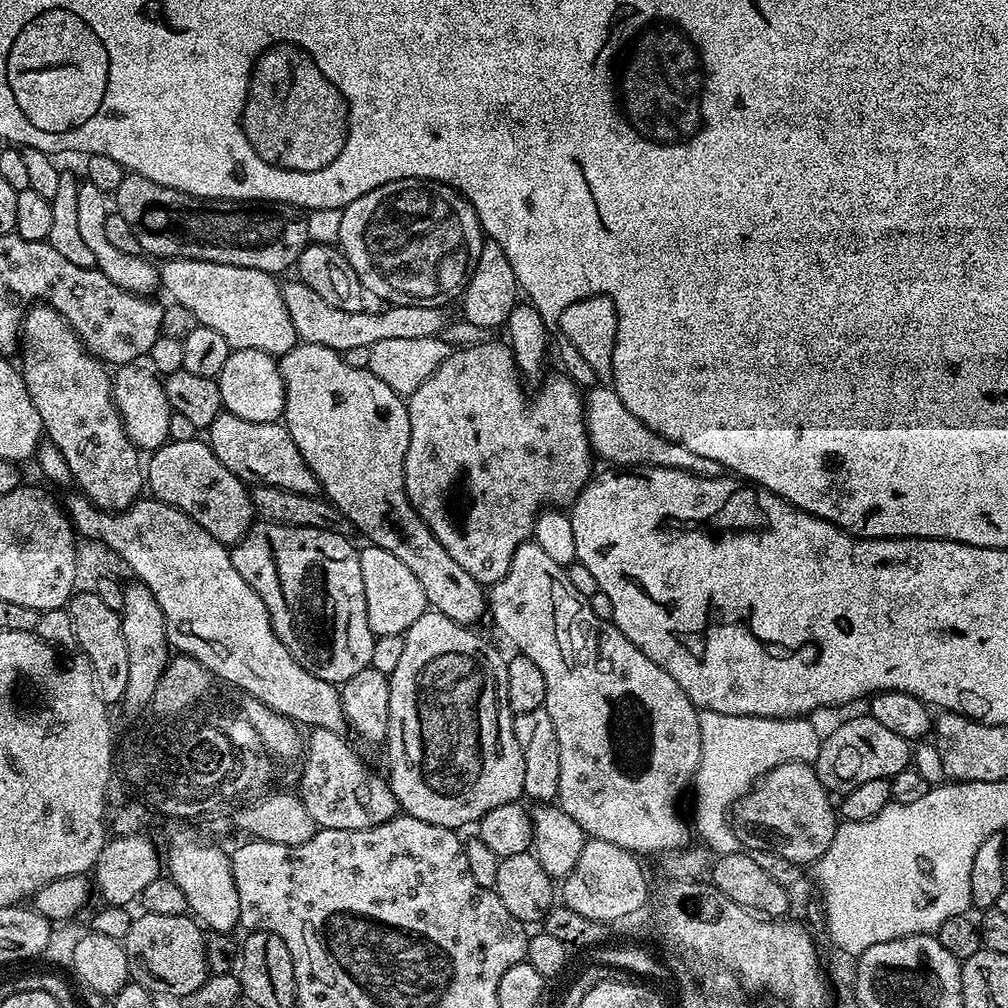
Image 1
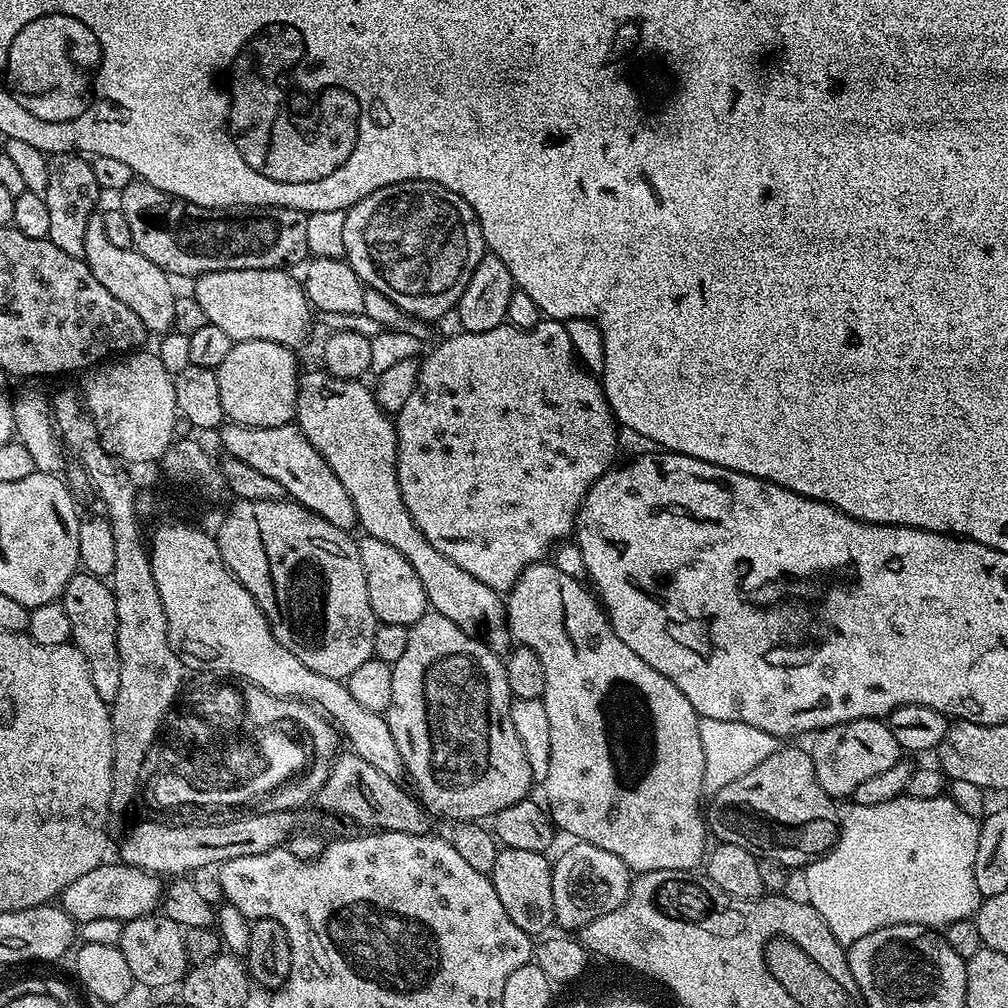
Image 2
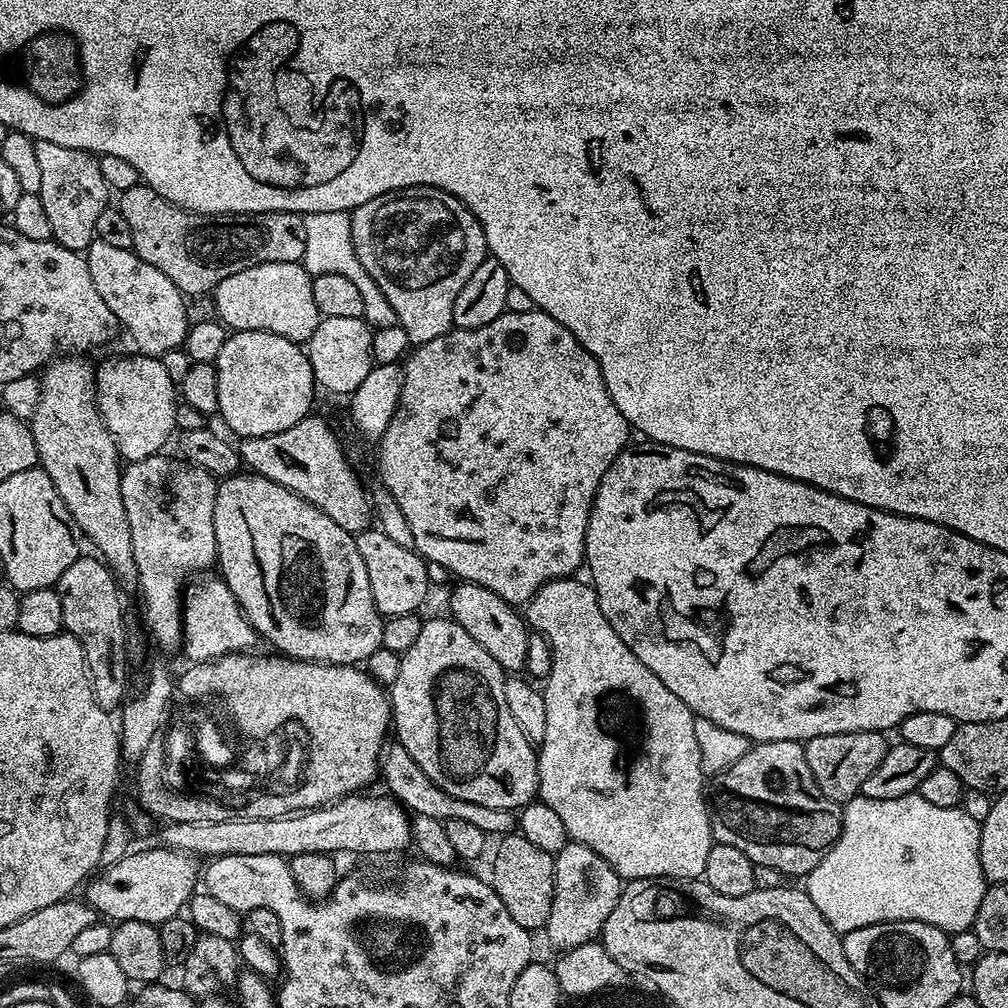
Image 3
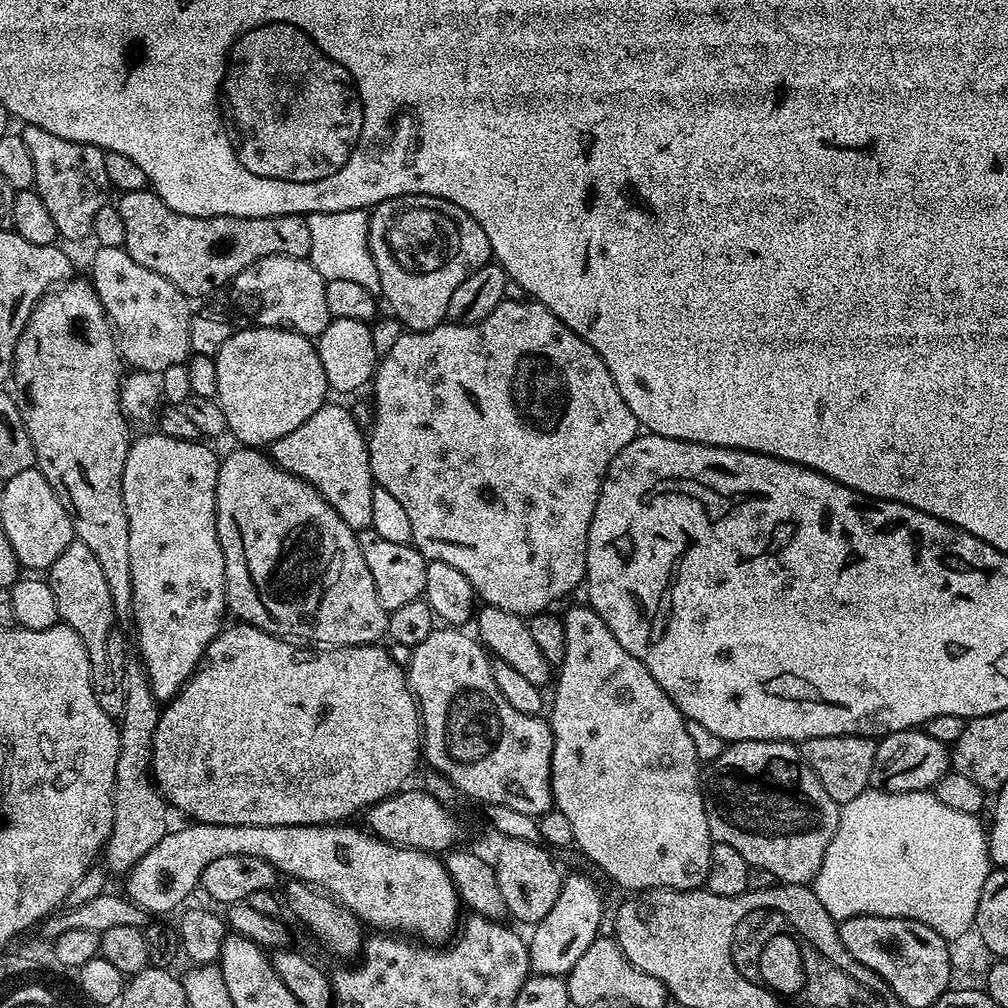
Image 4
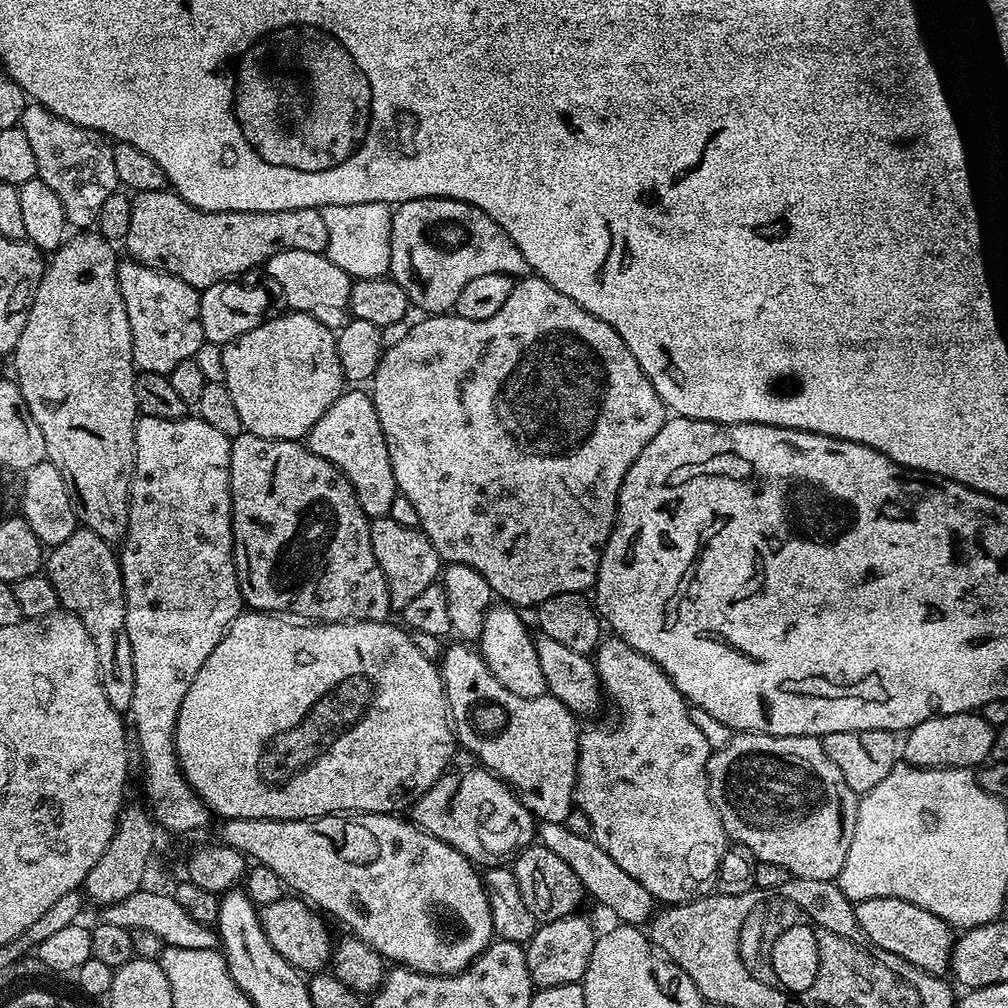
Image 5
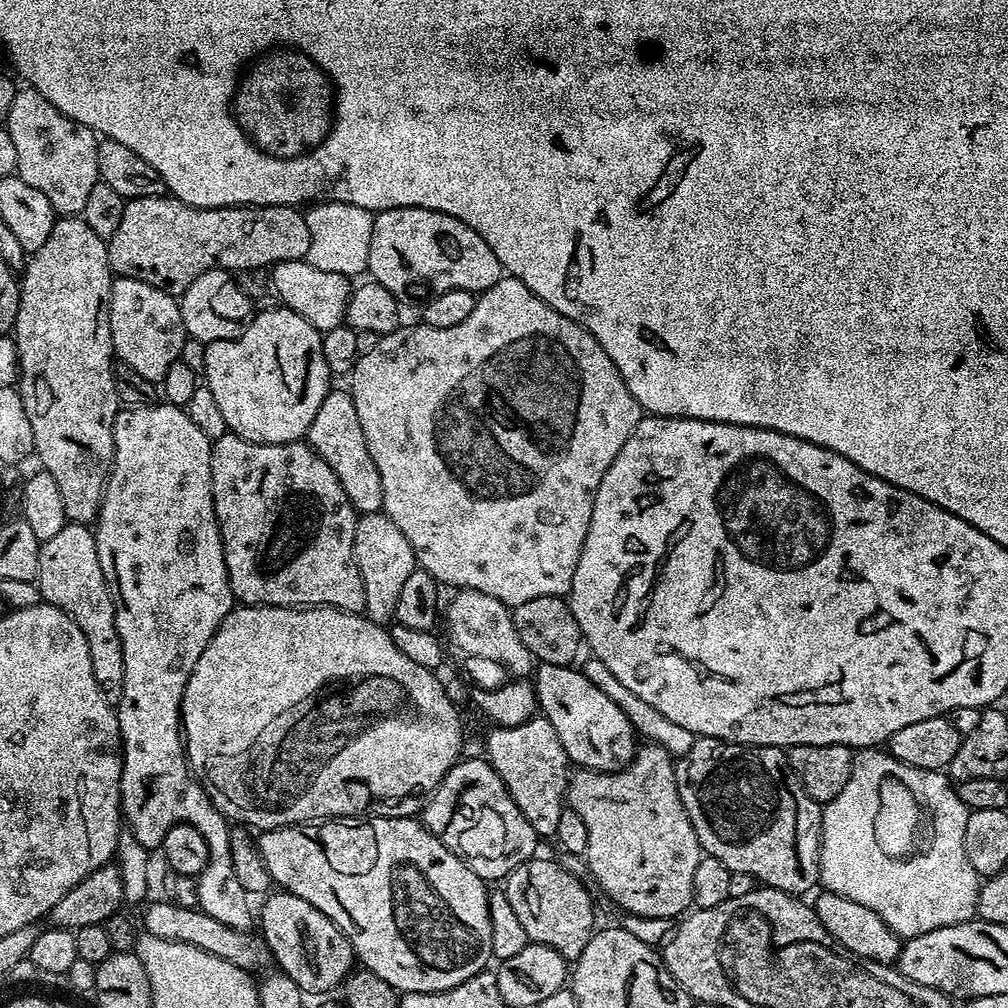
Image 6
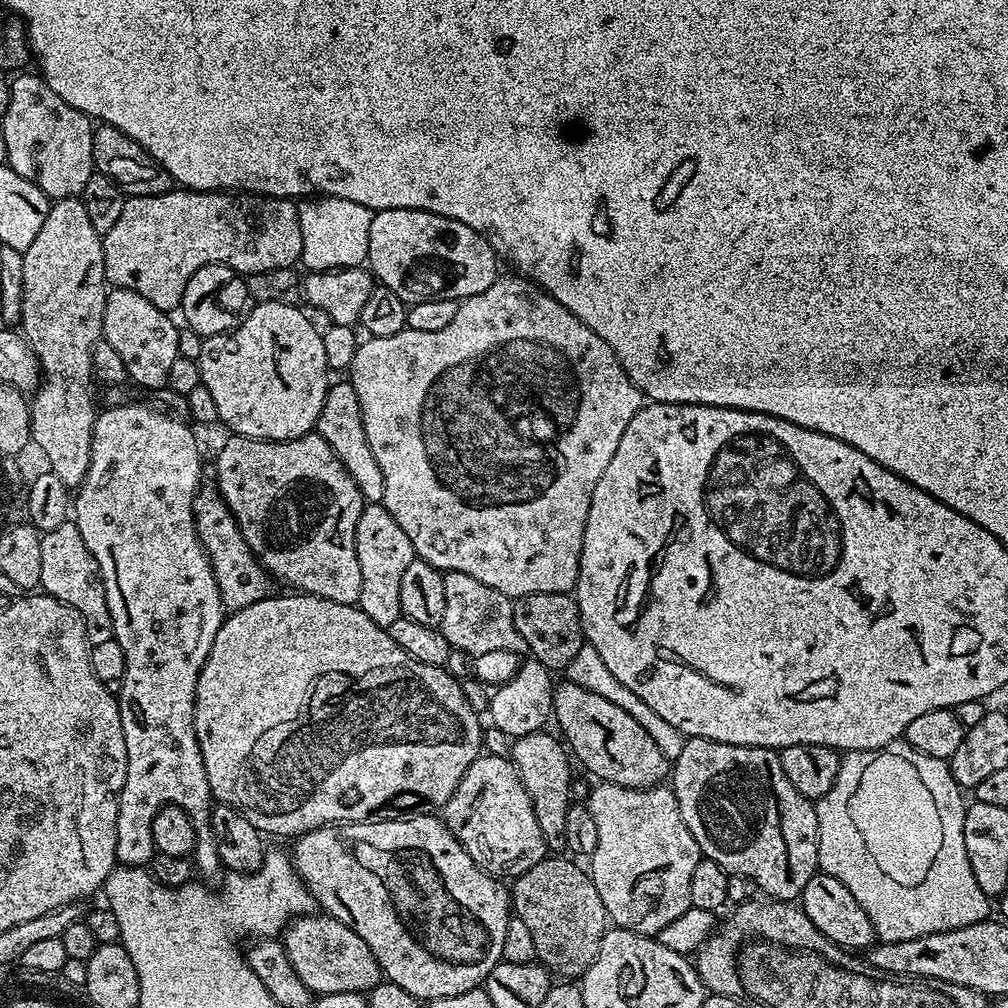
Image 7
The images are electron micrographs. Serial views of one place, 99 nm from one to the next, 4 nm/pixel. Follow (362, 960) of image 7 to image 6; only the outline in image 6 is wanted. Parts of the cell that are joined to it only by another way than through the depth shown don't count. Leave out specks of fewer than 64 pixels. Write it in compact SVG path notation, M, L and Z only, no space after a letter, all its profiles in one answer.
M283 890L277 891L278 894L271 893L262 906L262 910L258 912L258 926L260 924L260 936L267 945L269 955L284 975L290 977L301 992L306 996L311 994L324 994L343 983L345 977L349 975L356 964L355 952L352 943L344 935L336 924L330 922L328 918L310 902L305 899L298 898L292 892Z

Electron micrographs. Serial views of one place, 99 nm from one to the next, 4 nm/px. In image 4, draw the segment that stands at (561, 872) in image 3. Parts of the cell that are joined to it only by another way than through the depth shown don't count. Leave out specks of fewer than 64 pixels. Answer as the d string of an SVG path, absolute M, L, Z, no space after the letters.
M572 872L563 877L558 894L558 902L550 906L550 914L546 914L531 929L532 937L527 937L528 962L531 971L537 976L563 976L567 977L568 971L586 954L590 942L594 942L596 937L601 935L600 923L604 920L604 896L600 893L600 888L588 876L583 876L580 872Z

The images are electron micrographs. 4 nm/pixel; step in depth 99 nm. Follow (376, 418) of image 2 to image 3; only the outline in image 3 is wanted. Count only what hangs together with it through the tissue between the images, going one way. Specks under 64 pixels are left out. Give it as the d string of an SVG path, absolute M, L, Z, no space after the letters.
M460 582L455 585L457 588L448 596L448 608L451 619L455 620L498 666L503 668L505 673L520 674L524 672L524 655L528 645L528 633L530 631L525 617L520 616L515 607L507 604L494 590L486 590L486 586L478 586L467 582Z

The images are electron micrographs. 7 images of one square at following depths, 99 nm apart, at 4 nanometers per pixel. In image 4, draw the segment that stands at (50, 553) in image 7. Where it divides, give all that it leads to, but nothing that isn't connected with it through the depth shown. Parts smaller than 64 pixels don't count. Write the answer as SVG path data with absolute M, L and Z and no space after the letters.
M73 539L72 544L66 546L66 550L62 550L62 554L46 569L46 579L50 590L54 590L54 598L58 598L61 621L71 626L74 634L78 634L86 646L98 706L102 706L108 716L120 717L126 706L124 636L120 633L122 628L116 619L114 598L110 596L106 578L102 575L102 566L98 566L98 558L94 558L90 546Z

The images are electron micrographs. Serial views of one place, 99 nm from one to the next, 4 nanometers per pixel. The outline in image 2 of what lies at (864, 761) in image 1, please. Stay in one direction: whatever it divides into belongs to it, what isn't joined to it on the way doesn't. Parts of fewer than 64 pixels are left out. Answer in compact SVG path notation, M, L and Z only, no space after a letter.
M880 718L851 720L845 724L821 728L811 740L810 751L818 786L822 786L822 790L826 790L826 794L833 798L851 797L852 792L858 790L858 785L866 782L866 778L874 778L877 774L884 773L902 759L898 738L890 734L887 723Z

